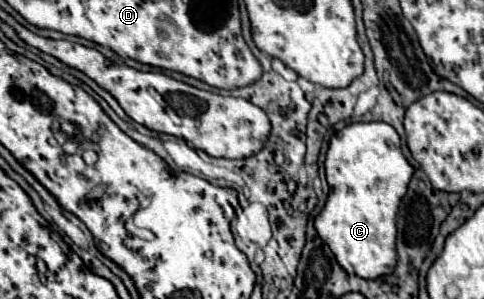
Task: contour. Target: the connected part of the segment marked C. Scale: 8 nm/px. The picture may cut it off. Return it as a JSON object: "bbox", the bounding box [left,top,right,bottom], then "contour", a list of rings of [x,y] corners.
{"bbox":[315,121,413,279],"contour":[[[381,121],[373,123],[351,123],[345,129],[341,129],[337,135],[331,137],[327,159],[327,183],[331,185],[329,199],[315,219],[315,229],[319,237],[329,245],[329,249],[335,253],[339,265],[349,273],[363,279],[377,279],[393,273],[397,265],[397,251],[395,251],[395,219],[399,211],[401,197],[407,191],[407,185],[413,175],[413,167],[401,153],[401,141],[397,131]]]}

